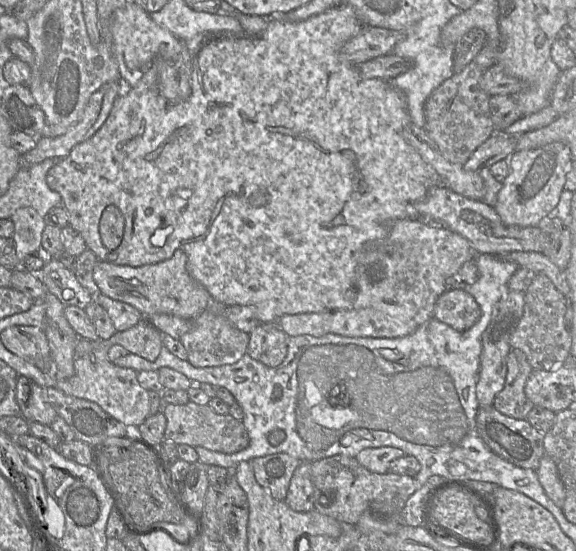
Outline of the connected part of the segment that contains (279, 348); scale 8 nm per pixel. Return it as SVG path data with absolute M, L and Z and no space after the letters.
M259 323L248 333L247 354L268 367L282 363L289 336L276 323Z

